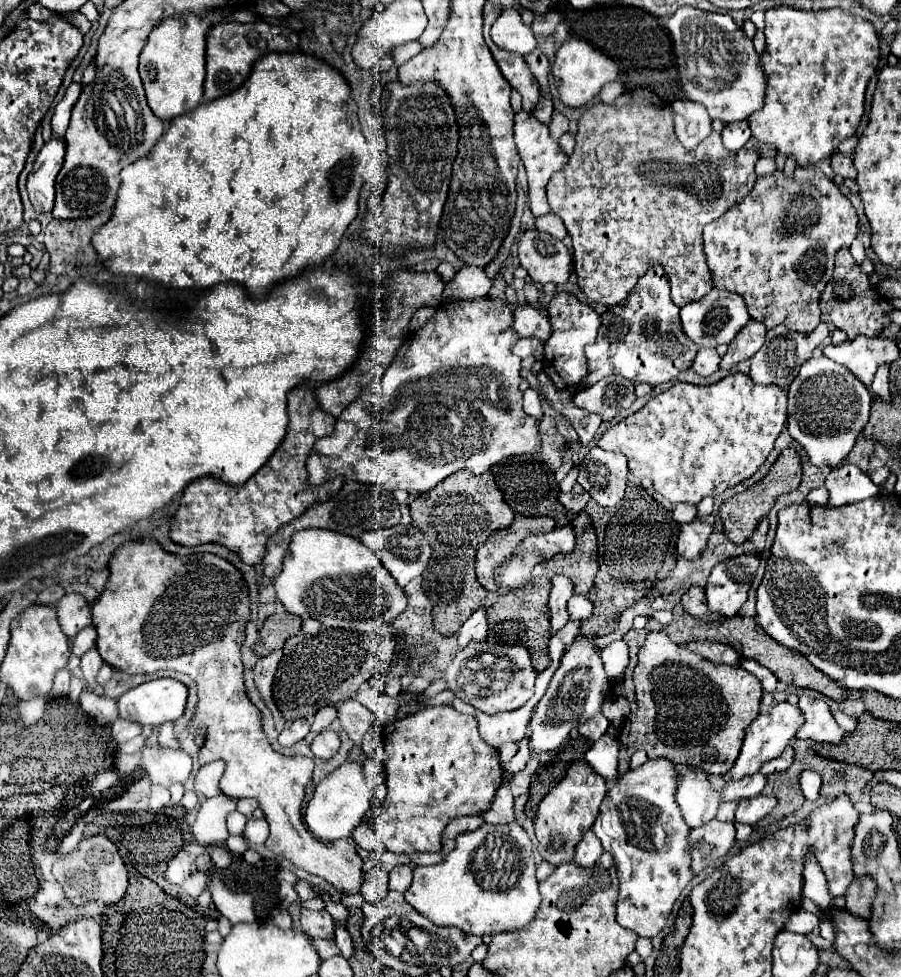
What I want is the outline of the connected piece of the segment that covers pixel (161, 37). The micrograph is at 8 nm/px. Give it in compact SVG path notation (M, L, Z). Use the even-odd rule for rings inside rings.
M225 9L167 17L149 33L147 45L139 55L139 73L149 107L159 119L171 121L173 117L187 113L201 103L205 81L205 39L209 29L227 17L229 13Z

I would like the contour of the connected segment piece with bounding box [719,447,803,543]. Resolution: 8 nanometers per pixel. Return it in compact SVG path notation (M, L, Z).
M785 449L779 459L773 463L771 471L759 481L755 483L751 489L747 489L745 493L741 495L733 495L731 499L727 499L723 505L721 505L721 511L719 511L719 517L723 521L723 527L725 527L725 535L733 541L733 543L743 543L747 541L753 531L757 529L759 521L771 511L771 507L775 505L777 497L783 495L783 493L789 493L793 489L799 487L801 483L801 477L803 477L803 471L801 471L801 459L797 455L795 449Z

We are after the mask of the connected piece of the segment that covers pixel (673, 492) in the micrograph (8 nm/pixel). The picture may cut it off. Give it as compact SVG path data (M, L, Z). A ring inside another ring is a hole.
M731 373L727 375L725 379L713 383L713 385L691 385L691 383L675 383L673 387L669 387L667 391L655 395L653 399L649 399L637 413L625 417L623 421L619 421L617 425L613 425L611 429L607 429L599 439L597 439L597 445L605 451L615 451L615 453L623 453L627 459L629 459L629 471L635 475L635 477L649 477L653 481L653 487L657 493L661 493L665 499L669 499L671 503L691 503L691 505L697 505L703 497L717 497L719 493L723 493L725 489L729 487L735 487L739 485L741 481L749 479L767 459L767 455L771 453L773 445L775 445L775 439L779 437L783 425L787 423L787 389L785 387L777 387L777 385L757 385L751 381L749 375L743 375L743 373Z

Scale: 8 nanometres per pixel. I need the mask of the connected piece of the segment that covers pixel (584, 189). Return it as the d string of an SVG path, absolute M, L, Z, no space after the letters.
M635 89L621 95L615 103L593 105L579 121L575 135L575 151L565 169L555 173L547 183L547 201L559 215L573 241L575 273L583 293L607 307L621 305L629 291L653 265L663 265L667 274L671 299L677 307L701 299L713 289L711 271L703 257L703 227L719 219L735 207L753 189L757 179L757 149L727 151L719 133L711 133L699 149L687 151L675 137L671 107L649 89Z

